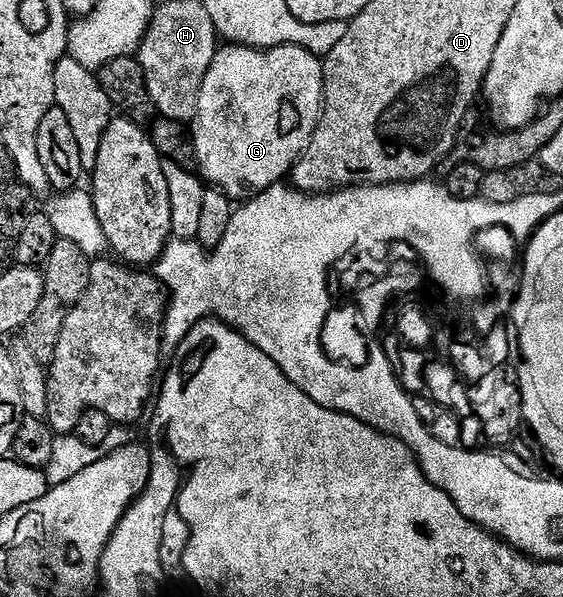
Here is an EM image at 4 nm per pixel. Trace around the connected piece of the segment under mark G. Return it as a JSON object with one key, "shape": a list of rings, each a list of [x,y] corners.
{"shape":[[[220,45],[209,64],[209,72],[205,72],[205,84],[201,84],[197,112],[193,119],[193,125],[190,127],[191,138],[195,141],[195,160],[198,173],[204,183],[210,184],[216,190],[224,190],[227,197],[232,200],[243,200],[248,196],[260,194],[262,190],[268,190],[270,186],[278,186],[290,175],[291,167],[302,156],[304,148],[310,144],[313,132],[319,123],[319,115],[322,113],[323,63],[316,55],[310,54],[308,50],[300,46],[274,46],[272,50],[254,50],[251,46]]]}

